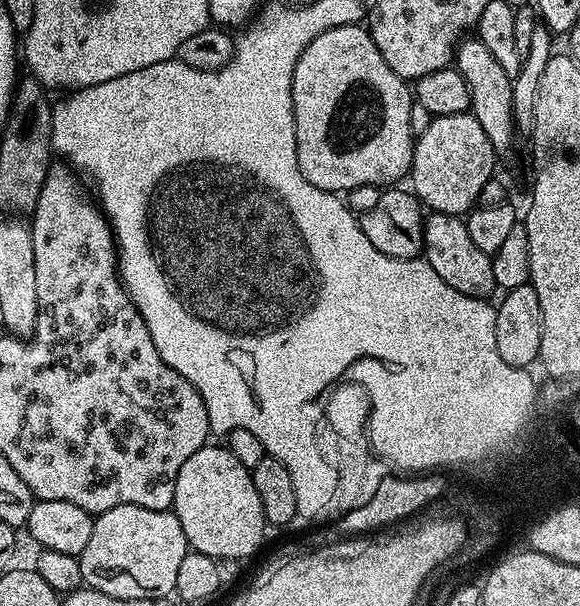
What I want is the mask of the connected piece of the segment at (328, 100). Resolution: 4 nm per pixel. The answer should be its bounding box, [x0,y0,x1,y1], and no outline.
[292,24,414,194]

